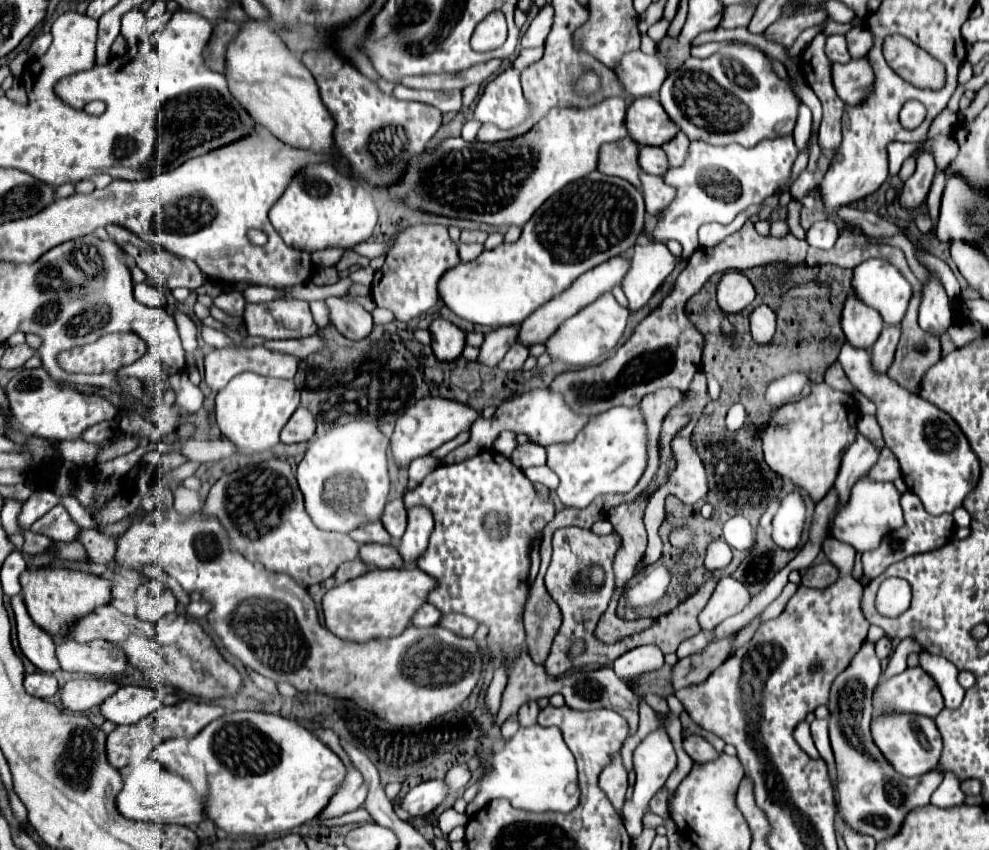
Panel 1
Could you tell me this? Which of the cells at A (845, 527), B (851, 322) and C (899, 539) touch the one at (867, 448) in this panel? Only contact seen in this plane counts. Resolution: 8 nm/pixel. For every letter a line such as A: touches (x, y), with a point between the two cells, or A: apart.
A: touches (850, 490)
B: apart
C: apart

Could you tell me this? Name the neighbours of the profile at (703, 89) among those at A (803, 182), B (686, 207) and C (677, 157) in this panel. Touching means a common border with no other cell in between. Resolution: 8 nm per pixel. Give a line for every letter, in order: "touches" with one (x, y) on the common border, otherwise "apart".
A: apart
B: touches (739, 143)
C: touches (685, 135)

